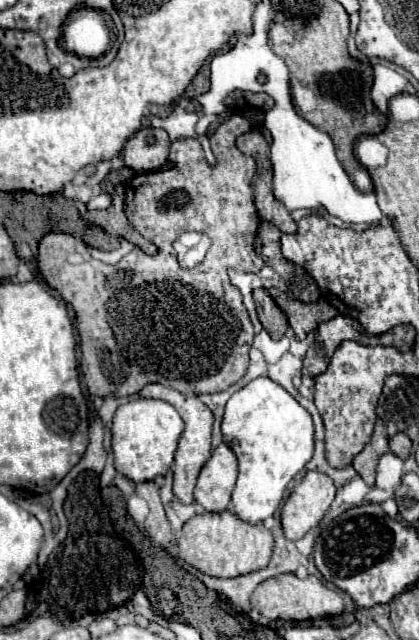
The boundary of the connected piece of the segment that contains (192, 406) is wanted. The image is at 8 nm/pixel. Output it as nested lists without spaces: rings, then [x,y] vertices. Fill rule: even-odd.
[[[149,384],[139,392],[143,398],[157,398],[157,400],[165,400],[169,402],[183,418],[185,422],[185,430],[179,438],[179,448],[175,452],[175,464],[173,464],[173,492],[175,496],[183,502],[183,504],[193,504],[193,490],[195,490],[195,482],[197,476],[203,468],[203,464],[209,460],[211,456],[211,432],[213,432],[213,412],[197,398],[197,396],[185,396],[177,390],[171,390],[167,386],[161,384]]]

